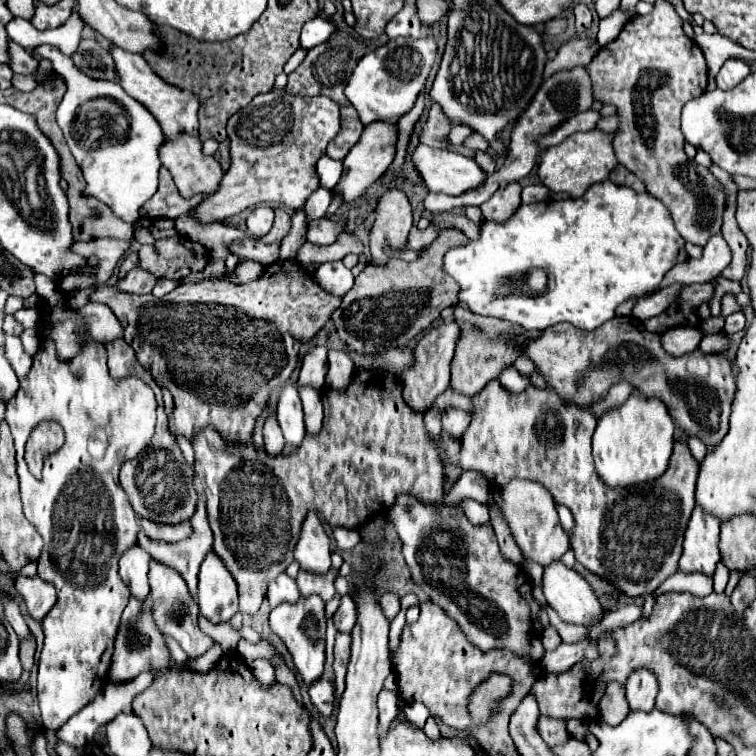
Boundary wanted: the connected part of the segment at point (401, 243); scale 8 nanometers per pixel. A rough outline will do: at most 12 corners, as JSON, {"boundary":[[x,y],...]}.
{"boundary":[[403,191],[381,195],[369,233],[373,261],[389,257],[383,247],[405,249],[413,227]]}

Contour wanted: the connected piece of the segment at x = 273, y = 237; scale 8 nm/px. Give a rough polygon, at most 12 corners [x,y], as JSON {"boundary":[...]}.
{"boundary":[[275,209],[273,229],[263,237],[265,243],[279,241],[289,233],[291,217]]}

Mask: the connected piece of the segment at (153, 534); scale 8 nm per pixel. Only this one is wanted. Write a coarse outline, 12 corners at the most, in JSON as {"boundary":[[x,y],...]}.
{"boundary":[[141,521],[149,539],[177,543],[187,539],[191,523],[155,525]]}

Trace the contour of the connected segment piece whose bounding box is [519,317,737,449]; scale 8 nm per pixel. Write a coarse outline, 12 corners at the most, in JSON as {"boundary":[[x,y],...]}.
{"boundary":[[633,317],[547,327],[519,351],[563,401],[609,379],[659,397],[709,449],[727,435],[733,363],[675,359]]}

